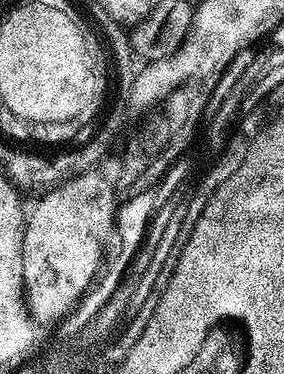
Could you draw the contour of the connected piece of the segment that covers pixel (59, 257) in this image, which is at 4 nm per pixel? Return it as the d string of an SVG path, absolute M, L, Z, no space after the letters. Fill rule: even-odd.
M93 173L79 175L75 179L68 179L66 183L60 183L59 186L47 192L46 195L36 202L39 204L36 205L35 212L32 215L30 212L29 218L26 220L23 229L23 288L31 294L31 311L35 312L38 316L37 320L42 325L49 325L49 323L52 323L52 325L58 324L60 320L70 315L100 274L101 267L99 269L99 262L103 259L103 238L116 226L117 200L115 201L115 195L117 196L117 191L112 184L111 188L105 180L94 175Z

